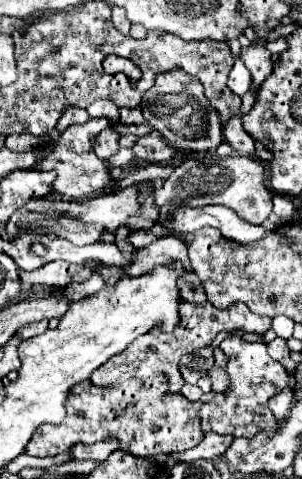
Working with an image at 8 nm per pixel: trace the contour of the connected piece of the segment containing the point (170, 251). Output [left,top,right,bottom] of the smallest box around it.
[127,236,191,276]

